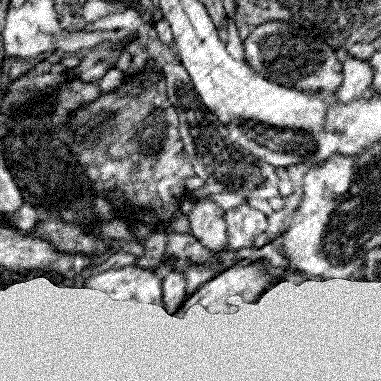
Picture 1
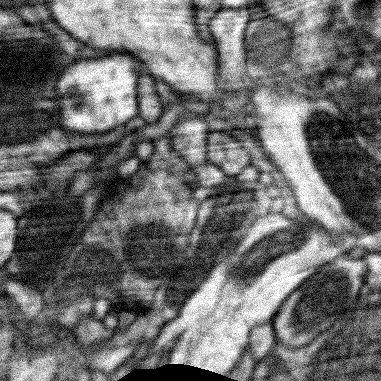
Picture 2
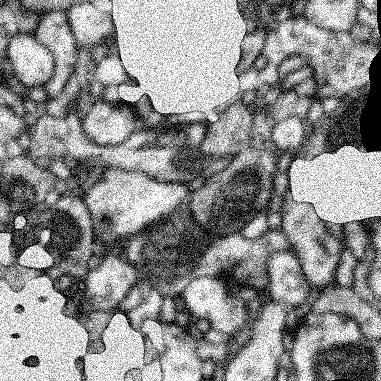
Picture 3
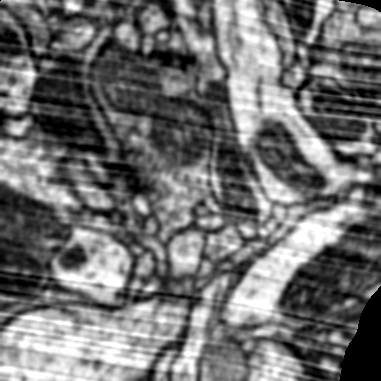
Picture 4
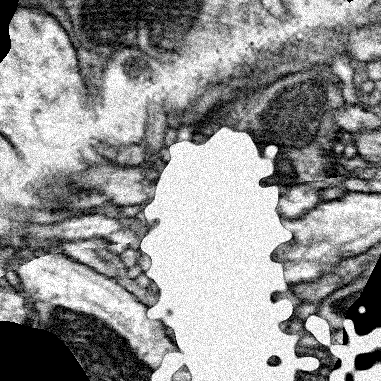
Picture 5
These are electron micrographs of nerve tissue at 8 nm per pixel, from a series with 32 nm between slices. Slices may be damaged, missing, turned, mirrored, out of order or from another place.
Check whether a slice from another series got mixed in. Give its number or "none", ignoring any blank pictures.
3

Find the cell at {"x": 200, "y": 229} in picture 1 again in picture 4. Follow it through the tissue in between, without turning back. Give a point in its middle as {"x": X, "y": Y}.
{"x": 186, "y": 250}

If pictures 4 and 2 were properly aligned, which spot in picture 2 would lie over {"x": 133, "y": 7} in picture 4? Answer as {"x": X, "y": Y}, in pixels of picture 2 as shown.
{"x": 69, "y": 345}

